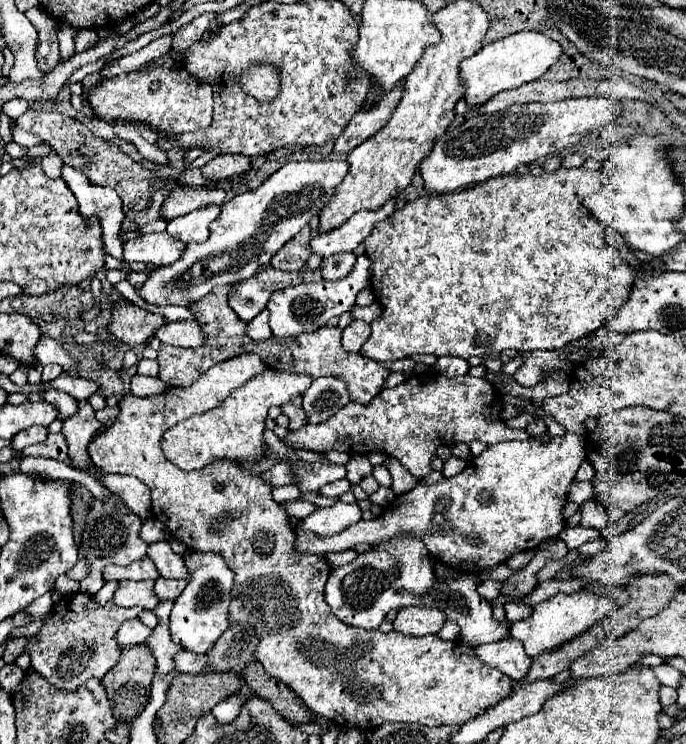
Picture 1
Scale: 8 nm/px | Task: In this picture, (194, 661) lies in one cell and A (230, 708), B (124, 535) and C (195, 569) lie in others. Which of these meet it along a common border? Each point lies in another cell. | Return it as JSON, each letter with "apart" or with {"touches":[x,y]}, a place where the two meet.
{"A":"apart","B":"apart","C":{"touches":[195,652]}}

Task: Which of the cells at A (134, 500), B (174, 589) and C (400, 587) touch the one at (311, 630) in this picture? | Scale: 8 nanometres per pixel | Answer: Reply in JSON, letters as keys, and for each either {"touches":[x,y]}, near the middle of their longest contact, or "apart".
{"A":{"touches":[139,479]},"B":"apart","C":{"touches":[336,615]}}

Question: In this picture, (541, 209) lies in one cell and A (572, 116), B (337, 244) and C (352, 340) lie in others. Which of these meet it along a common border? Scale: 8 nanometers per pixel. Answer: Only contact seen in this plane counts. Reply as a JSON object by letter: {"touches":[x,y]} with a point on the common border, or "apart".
{"A":{"touches":[494,176]},"B":{"touches":[378,223]},"C":{"touches":[367,338]}}

